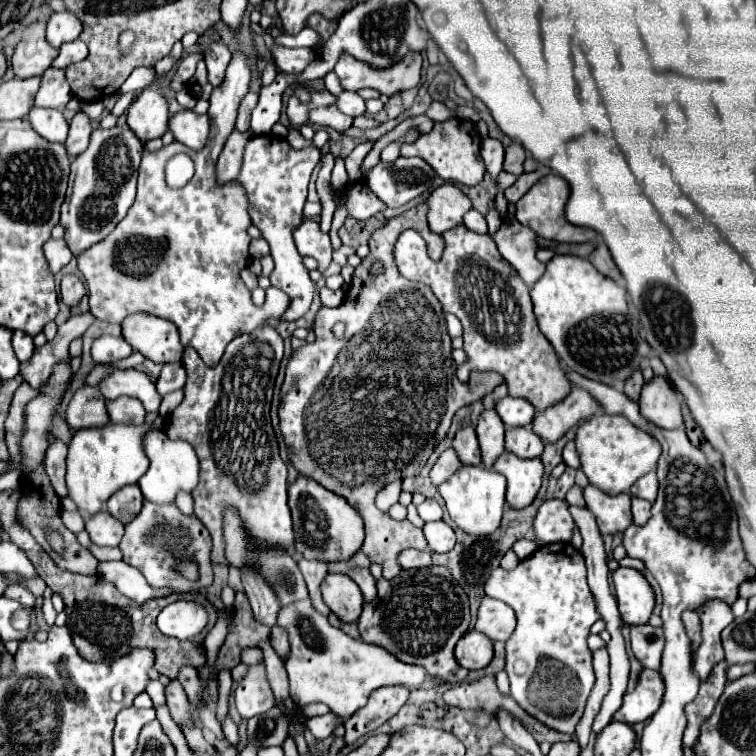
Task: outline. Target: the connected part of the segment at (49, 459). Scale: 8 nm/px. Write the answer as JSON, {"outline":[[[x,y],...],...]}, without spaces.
{"outline":[[[54,441],[48,449],[46,449],[46,473],[52,481],[52,487],[56,489],[58,497],[64,499],[68,497],[68,489],[66,489],[66,445],[60,441]]]}

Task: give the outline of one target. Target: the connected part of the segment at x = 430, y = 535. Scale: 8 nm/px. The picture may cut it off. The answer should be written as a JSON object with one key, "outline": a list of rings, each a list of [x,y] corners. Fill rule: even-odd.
{"outline":[[[434,521],[434,523],[426,523],[424,525],[424,537],[428,541],[428,547],[434,553],[446,553],[454,547],[454,531],[450,525],[446,525],[444,521]]]}

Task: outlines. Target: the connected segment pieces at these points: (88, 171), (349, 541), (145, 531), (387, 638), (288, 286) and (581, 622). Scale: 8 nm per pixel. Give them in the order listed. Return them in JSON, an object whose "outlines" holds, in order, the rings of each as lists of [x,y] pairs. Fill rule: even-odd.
{"outlines":[[[[116,125],[112,129],[94,129],[88,149],[72,161],[60,225],[64,227],[64,241],[74,257],[102,241],[126,217],[136,195],[136,173],[142,151],[144,145],[132,131]]],[[[300,475],[288,487],[288,507],[294,521],[296,553],[300,553],[304,559],[316,559],[326,563],[344,561],[360,549],[364,541],[364,523],[358,517],[356,509],[352,509],[348,501],[344,501],[344,497],[338,497],[336,493],[324,489],[320,483]]],[[[144,501],[142,511],[126,525],[126,533],[122,537],[120,549],[124,553],[124,561],[136,567],[154,589],[174,589],[176,593],[190,593],[190,591],[204,591],[212,585],[212,563],[210,563],[210,547],[212,539],[210,533],[196,517],[186,517],[180,513],[176,505],[158,507],[150,501]],[[180,557],[192,557],[200,565],[200,579],[186,581],[182,579],[172,565]]],[[[430,565],[424,569],[402,571],[394,579],[378,579],[376,601],[364,603],[358,619],[360,639],[380,645],[390,653],[400,653],[400,661],[424,665],[430,675],[446,683],[460,683],[468,669],[460,667],[454,657],[458,639],[468,631],[470,603],[468,595],[446,567]]],[[[254,135],[246,147],[244,147],[244,159],[242,169],[238,177],[234,179],[238,185],[244,187],[248,197],[248,213],[252,219],[252,225],[256,225],[262,233],[262,237],[270,245],[270,255],[274,255],[274,273],[270,273],[270,281],[274,287],[282,289],[290,295],[292,303],[282,315],[286,321],[296,321],[304,317],[312,305],[316,283],[310,279],[308,269],[302,263],[302,255],[298,253],[292,231],[302,221],[302,209],[306,203],[306,191],[310,173],[316,167],[320,159],[320,151],[316,147],[308,149],[292,149],[284,137],[276,135]],[[270,137],[270,139],[268,139]]],[[[570,543],[542,545],[530,559],[520,561],[514,571],[494,569],[484,591],[488,597],[508,603],[518,617],[516,631],[506,641],[510,695],[522,709],[548,727],[562,733],[574,733],[594,685],[586,637],[592,623],[600,619],[588,589],[582,553]]]]}

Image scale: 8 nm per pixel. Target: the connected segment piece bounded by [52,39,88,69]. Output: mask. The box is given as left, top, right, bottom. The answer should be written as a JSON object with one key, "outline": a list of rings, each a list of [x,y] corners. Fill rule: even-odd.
{"outline":[[[76,39],[76,41],[64,43],[64,45],[60,47],[60,55],[54,59],[52,65],[54,65],[54,67],[62,67],[62,69],[66,69],[68,65],[86,59],[86,55],[88,55],[88,47],[84,45],[84,41]]]}

